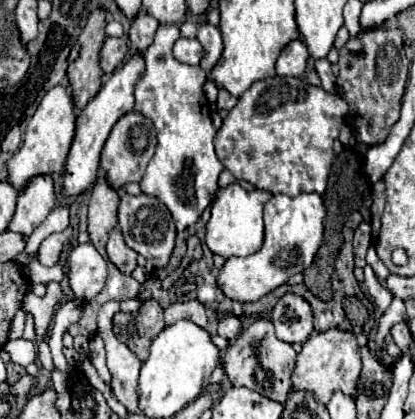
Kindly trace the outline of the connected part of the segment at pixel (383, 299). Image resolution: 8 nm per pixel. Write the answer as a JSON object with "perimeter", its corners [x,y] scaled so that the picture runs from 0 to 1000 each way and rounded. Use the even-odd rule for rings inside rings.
{"perimeter":[[[880,637],[880,680],[884,680],[884,690],[889,690],[889,704],[904,714],[904,723],[908,723],[908,733],[913,733],[913,742],[923,747],[923,742],[937,733],[937,723],[942,723],[947,704],[942,704],[928,685],[918,685],[918,680],[913,680],[913,671],[908,671],[904,652],[894,647],[894,637]]]}

